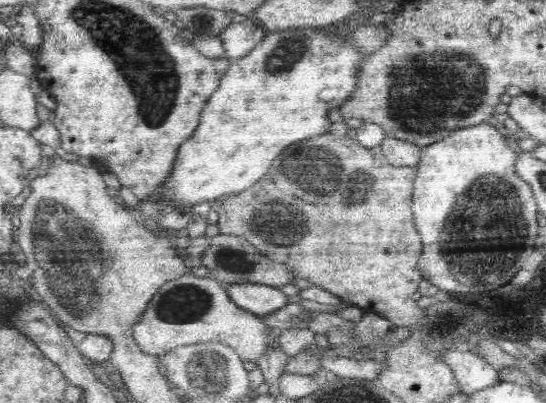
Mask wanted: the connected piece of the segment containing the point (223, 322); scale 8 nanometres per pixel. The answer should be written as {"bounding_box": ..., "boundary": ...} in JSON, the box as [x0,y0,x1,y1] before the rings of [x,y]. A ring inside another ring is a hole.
{"bounding_box":[131,272,280,363],"boundary":[[[189,272],[154,292],[131,332],[147,355],[161,357],[175,347],[217,341],[233,348],[241,360],[250,363],[256,363],[270,348],[270,341],[277,342],[280,336],[280,331],[269,328],[259,316],[233,303],[226,288],[215,279],[195,277]]]}

